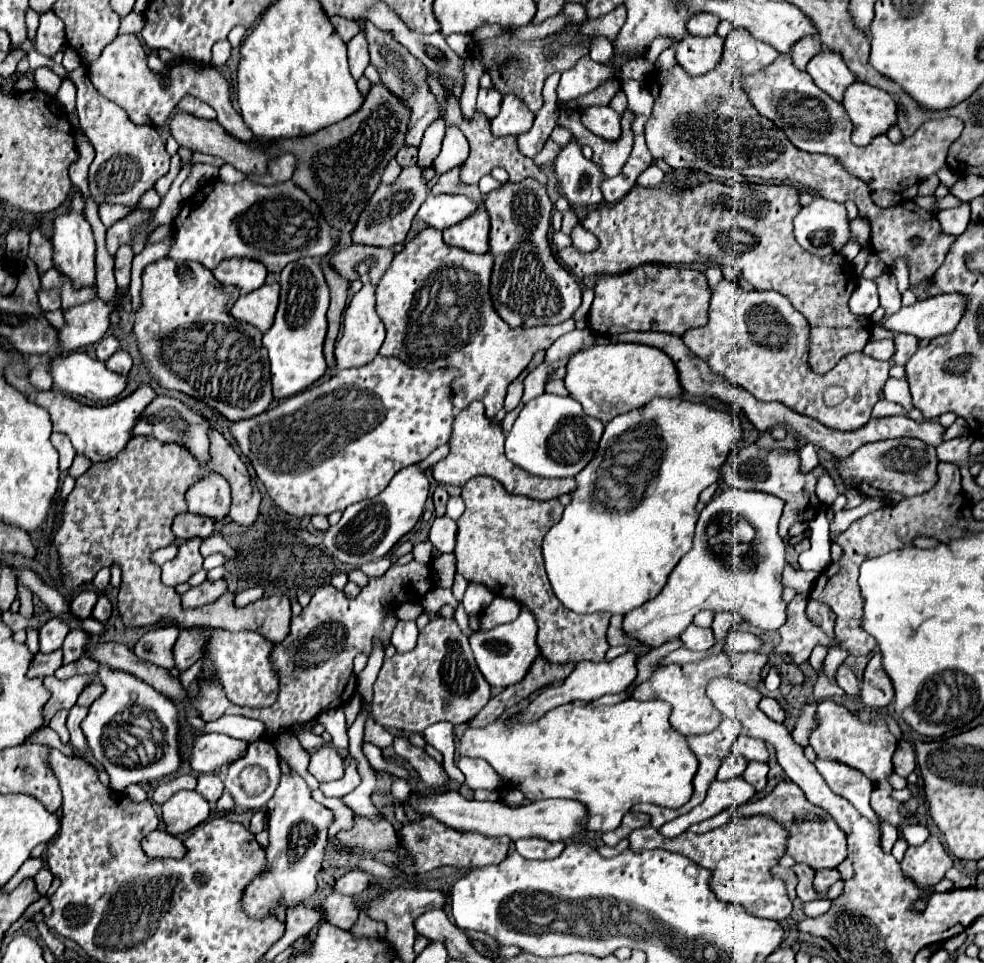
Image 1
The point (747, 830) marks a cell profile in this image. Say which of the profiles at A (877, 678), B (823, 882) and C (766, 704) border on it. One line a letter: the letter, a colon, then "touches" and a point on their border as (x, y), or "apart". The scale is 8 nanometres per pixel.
A: apart
B: apart
C: apart

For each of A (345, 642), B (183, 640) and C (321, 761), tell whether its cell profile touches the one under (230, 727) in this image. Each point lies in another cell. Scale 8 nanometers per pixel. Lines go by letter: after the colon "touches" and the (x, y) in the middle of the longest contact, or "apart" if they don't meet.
A: touches (244, 716)
B: apart
C: apart

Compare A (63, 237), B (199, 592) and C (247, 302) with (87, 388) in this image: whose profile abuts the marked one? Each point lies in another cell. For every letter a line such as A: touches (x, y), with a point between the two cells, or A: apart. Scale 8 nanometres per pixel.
A: apart
B: apart
C: apart

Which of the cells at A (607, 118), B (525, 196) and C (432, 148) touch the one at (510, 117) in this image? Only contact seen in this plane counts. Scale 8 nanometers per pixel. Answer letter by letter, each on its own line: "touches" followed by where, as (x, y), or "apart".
A: apart
B: apart
C: apart

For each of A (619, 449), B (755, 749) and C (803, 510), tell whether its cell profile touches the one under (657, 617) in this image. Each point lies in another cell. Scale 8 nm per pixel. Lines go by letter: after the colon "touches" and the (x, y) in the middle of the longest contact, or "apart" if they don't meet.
A: touches (670, 571)
B: apart
C: touches (768, 494)

